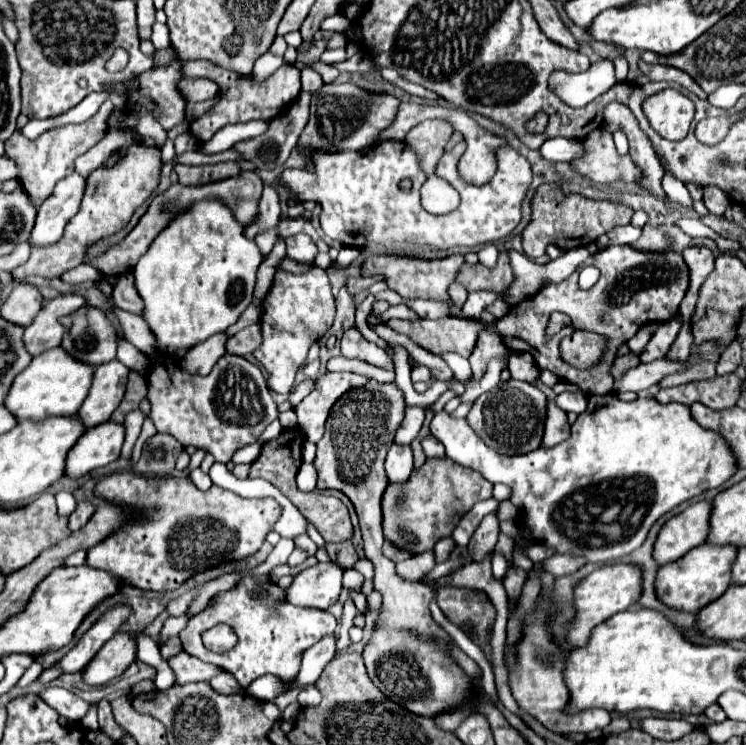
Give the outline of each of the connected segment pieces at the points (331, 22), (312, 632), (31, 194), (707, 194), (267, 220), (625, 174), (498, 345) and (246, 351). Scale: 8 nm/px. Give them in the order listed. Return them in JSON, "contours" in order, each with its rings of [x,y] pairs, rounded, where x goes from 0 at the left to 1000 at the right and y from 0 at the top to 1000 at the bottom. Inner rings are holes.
{"contours":[[[[453,16],[450,20],[437,24],[429,35],[430,40],[442,40],[448,43],[458,43],[469,35],[471,30],[458,17]]],[[[357,774],[349,777],[327,777],[322,780],[311,793],[292,796],[290,809],[284,815],[276,815],[265,826],[255,831],[249,844],[241,850],[247,874],[276,887],[284,893],[298,895],[300,901],[311,903],[324,922],[332,922],[340,911],[365,903],[383,914],[397,911],[405,879],[410,871],[416,871],[421,863],[426,863],[440,850],[448,850],[450,831],[440,820],[421,820],[421,817],[405,817],[394,815],[381,807],[381,791],[362,783]],[[292,836],[306,836],[314,842],[319,852],[319,863],[314,871],[303,877],[284,877],[271,866],[268,850],[273,842],[287,842]]],[[[142,136],[131,146],[131,152],[126,157],[121,157],[118,162],[105,165],[105,168],[86,168],[86,170],[64,173],[46,189],[29,184],[24,176],[8,189],[8,208],[13,208],[21,216],[24,230],[27,230],[24,243],[32,251],[32,256],[38,259],[38,267],[48,281],[56,275],[56,270],[62,270],[70,262],[72,248],[80,240],[99,232],[102,211],[115,205],[123,195],[129,195],[142,181],[142,154],[150,149],[150,144],[153,144],[150,136]]],[[[944,251],[944,275],[952,286],[968,289],[979,275],[979,267],[973,267],[973,259],[962,256],[962,251]]],[[[354,251],[349,275],[346,275],[346,289],[340,291],[340,299],[327,305],[327,315],[332,321],[340,321],[349,310],[370,305],[375,297],[375,275],[373,275],[373,259],[365,251]]],[[[812,173],[794,176],[783,189],[780,189],[780,205],[777,211],[764,216],[764,224],[780,235],[788,238],[791,243],[799,246],[820,246],[820,243],[839,243],[847,246],[858,238],[855,224],[847,219],[847,213],[831,211],[823,200],[820,179]]],[[[643,450],[638,468],[630,477],[633,503],[638,511],[649,506],[657,482],[678,482],[678,463],[668,455],[668,450]]],[[[349,434],[332,436],[330,442],[324,442],[322,447],[316,447],[316,450],[308,452],[308,458],[306,458],[308,474],[324,477],[324,479],[340,474],[349,463],[351,463],[351,442],[349,442]]]]}

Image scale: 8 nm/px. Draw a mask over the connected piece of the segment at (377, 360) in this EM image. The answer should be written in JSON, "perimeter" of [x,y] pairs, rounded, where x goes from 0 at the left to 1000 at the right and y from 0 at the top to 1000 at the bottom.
{"perimeter":[[[472,439],[461,447],[458,458],[456,458],[456,474],[466,482],[485,482],[496,490],[504,490],[504,493],[512,493],[512,495],[528,497],[528,487],[520,482],[517,474],[501,474],[504,463],[491,458],[485,452],[485,447]]]}

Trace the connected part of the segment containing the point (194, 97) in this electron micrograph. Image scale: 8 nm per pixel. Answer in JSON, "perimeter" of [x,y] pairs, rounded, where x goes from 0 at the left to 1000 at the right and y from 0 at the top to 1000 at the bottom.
{"perimeter":[[[249,106],[249,122],[241,114],[244,125],[255,125],[255,136],[276,136],[292,125],[292,114],[284,106]]]}

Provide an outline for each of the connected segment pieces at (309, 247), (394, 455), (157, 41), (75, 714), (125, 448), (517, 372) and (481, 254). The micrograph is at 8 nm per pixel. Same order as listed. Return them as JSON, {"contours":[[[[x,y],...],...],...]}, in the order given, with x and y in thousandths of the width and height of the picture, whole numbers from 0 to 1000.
{"contours":[[[[399,313],[383,321],[383,342],[402,350],[402,353],[418,353],[426,334],[421,323],[410,313]]],[[[525,597],[517,613],[517,640],[520,648],[542,648],[552,635],[552,603],[550,597]]],[[[206,31],[204,34],[204,58],[206,66],[223,66],[228,60],[228,50],[225,50],[225,36],[220,31]]],[[[67,922],[67,925],[56,928],[54,936],[56,936],[70,952],[75,952],[78,960],[88,962],[88,965],[97,968],[97,970],[107,970],[107,968],[115,962],[118,952],[121,952],[121,944],[115,944],[113,938],[102,936],[99,930],[88,928],[88,925],[83,925],[83,922]]],[[[182,549],[177,554],[169,557],[169,565],[166,565],[166,576],[169,576],[169,589],[166,589],[166,597],[164,597],[164,608],[161,613],[164,616],[174,616],[174,608],[177,608],[177,600],[188,584],[188,576],[190,576],[190,568],[193,568],[193,557]]],[[[686,474],[681,485],[681,498],[686,509],[710,511],[710,514],[721,514],[721,506],[724,506],[724,498],[710,474]]],[[[660,326],[649,329],[649,332],[641,337],[641,348],[649,350],[649,356],[654,356],[654,358],[660,358],[660,356],[665,353],[665,345],[668,345],[668,332],[660,329]]]]}

